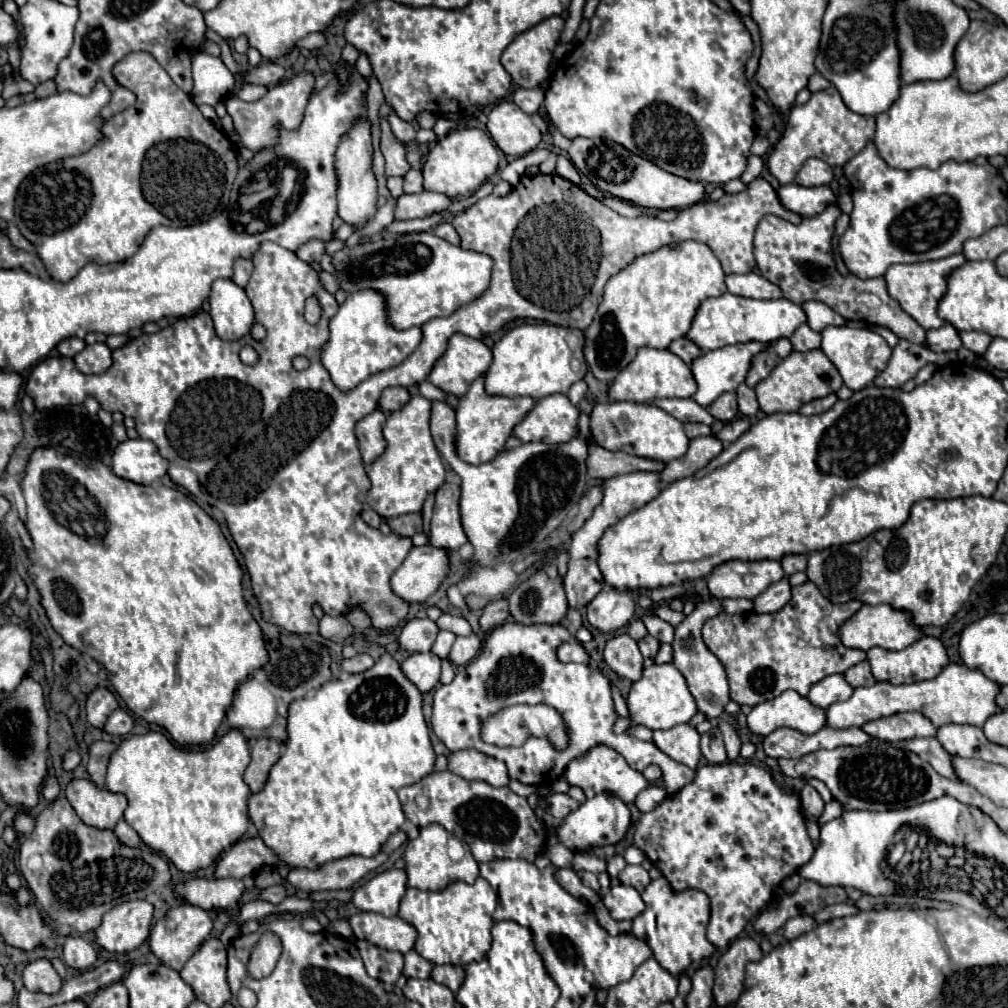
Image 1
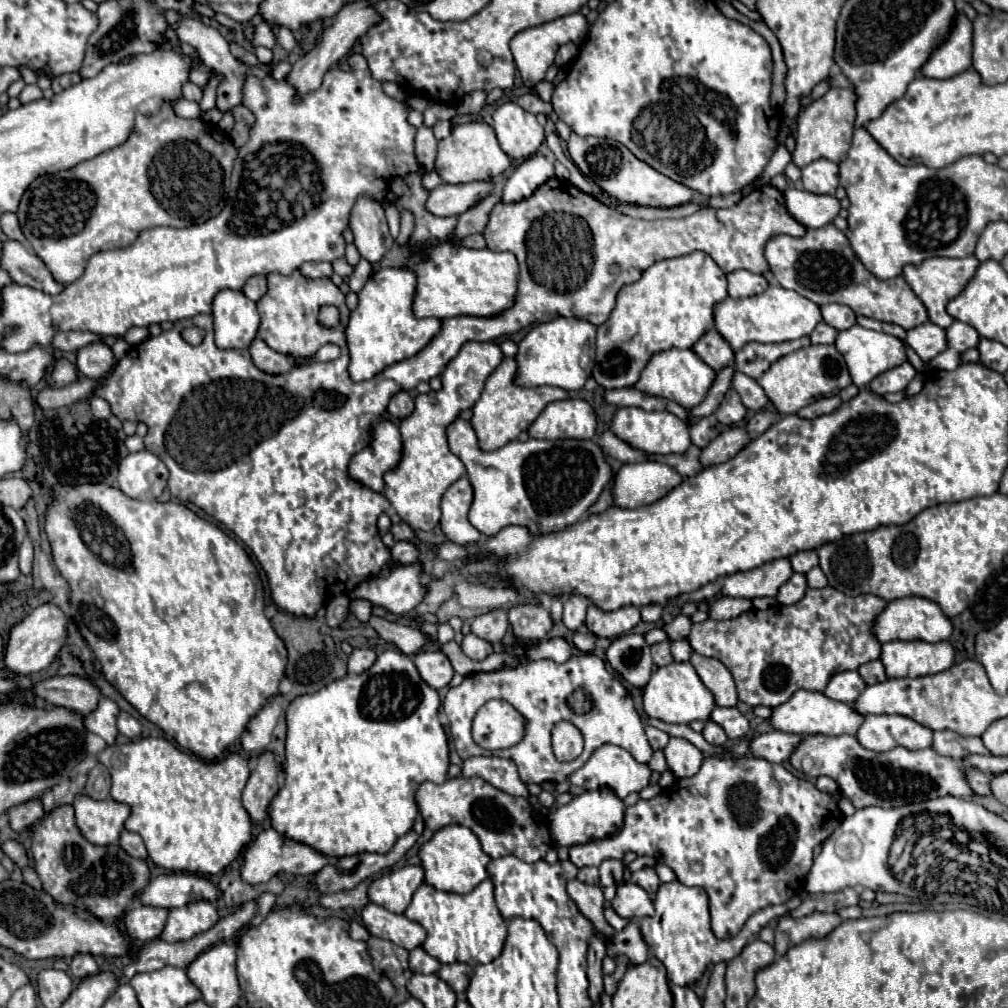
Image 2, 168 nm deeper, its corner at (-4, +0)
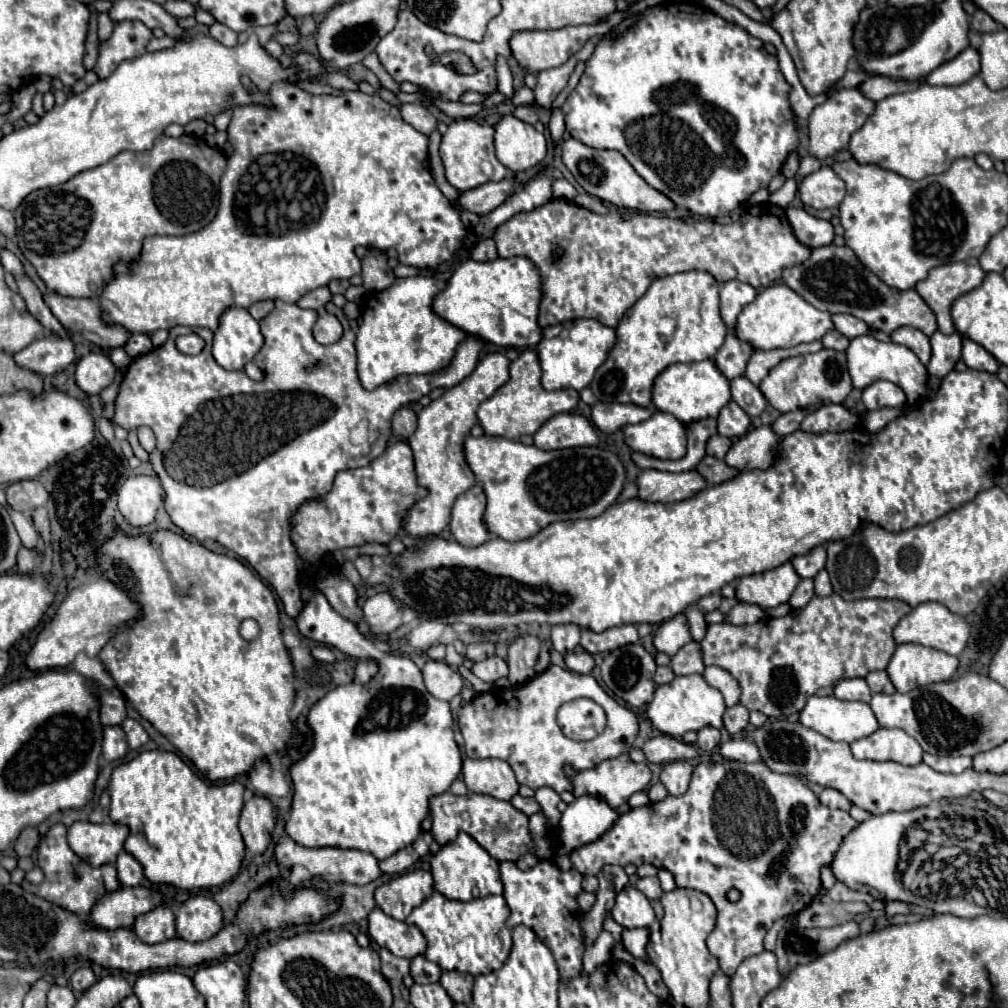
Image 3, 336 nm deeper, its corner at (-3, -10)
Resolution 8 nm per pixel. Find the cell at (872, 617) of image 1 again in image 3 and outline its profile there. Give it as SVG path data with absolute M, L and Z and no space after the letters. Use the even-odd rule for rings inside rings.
M924 602L916 606L908 616L904 616L898 626L894 628L894 638L898 644L902 642L914 642L922 646L930 646L936 650L944 650L948 654L960 654L966 648L968 638L970 638L970 624L966 622L964 616L958 616L950 612L944 604L940 602Z

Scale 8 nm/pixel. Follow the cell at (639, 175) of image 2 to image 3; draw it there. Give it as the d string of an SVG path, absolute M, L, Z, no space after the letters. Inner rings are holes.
M574 138L566 140L562 144L562 162L564 166L572 172L576 182L592 196L598 196L602 202L610 202L618 208L626 210L636 210L642 214L652 214L652 212L670 212L674 210L674 204L670 198L648 186L640 174L630 166L630 162L616 150L596 150L590 148Z

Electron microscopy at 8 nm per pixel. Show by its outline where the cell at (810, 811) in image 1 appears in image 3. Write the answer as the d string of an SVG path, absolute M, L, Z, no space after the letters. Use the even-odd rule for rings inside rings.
M824 788L824 792L820 794L820 802L828 808L840 808L840 810L850 810L852 806L852 802L834 788Z

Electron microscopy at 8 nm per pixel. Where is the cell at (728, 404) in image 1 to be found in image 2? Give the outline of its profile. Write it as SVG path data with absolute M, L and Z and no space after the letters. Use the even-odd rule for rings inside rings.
M729 388L723 402L719 404L719 408L715 412L715 418L725 426L733 426L733 424L743 422L745 414L747 414L747 408L743 406L739 394L733 388Z

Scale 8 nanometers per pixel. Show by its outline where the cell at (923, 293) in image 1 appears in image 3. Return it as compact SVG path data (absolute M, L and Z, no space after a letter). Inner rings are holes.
M966 258L962 262L952 262L936 266L930 274L918 282L916 290L922 294L926 304L934 310L938 318L938 330L942 334L954 334L954 322L950 316L950 306L962 294L978 288L984 280L984 270L978 258Z

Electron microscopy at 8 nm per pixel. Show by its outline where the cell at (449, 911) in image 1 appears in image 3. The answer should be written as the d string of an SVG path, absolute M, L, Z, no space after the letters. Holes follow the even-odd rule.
M434 892L418 908L412 910L406 922L418 926L426 936L426 958L430 962L438 964L442 970L458 970L478 976L490 974L506 962L512 950L512 936L504 924L508 916L510 908L502 896L486 896L474 898L470 902L460 902Z

